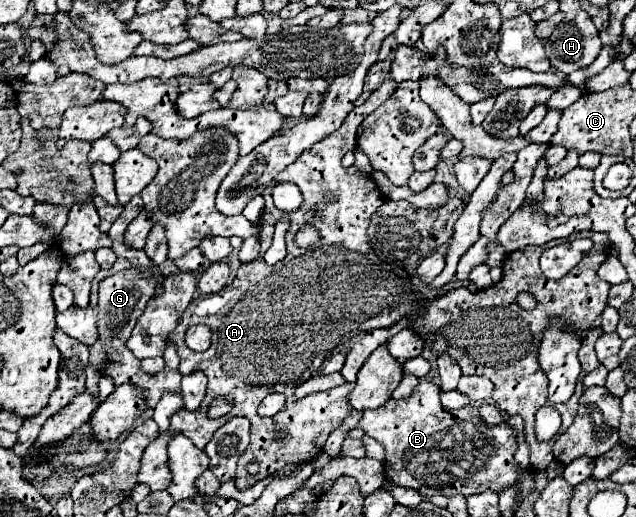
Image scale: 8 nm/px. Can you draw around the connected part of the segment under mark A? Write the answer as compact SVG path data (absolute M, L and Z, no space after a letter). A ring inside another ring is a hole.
M387 75L381 87L373 91L361 107L353 107L339 131L331 133L319 145L305 151L295 163L291 163L269 183L269 187L263 191L265 211L261 213L263 223L259 231L259 257L249 263L241 263L233 283L223 287L219 293L199 295L197 299L193 299L181 315L177 327L169 333L169 341L177 347L177 353L181 357L181 375L203 371L209 379L209 401L201 403L199 413L191 413L184 408L176 413L171 419L171 433L183 433L199 449L203 449L213 433L231 417L247 417L251 421L251 443L245 449L243 457L255 457L259 463L259 473L251 475L247 471L247 461L239 459L235 477L235 485L239 489L255 485L259 479L275 473L287 463L311 461L313 455L321 453L329 433L337 429L351 411L347 395L354 389L355 383L345 382L302 399L295 399L295 389L317 371L317 365L321 365L327 353L331 353L339 343L345 343L365 331L391 327L401 319L407 319L411 323L409 327L417 335L425 337L429 333L429 347L435 355L447 353L461 365L465 375L483 375L491 379L491 383L495 385L493 399L497 407L507 415L523 417L525 441L531 451L533 469L547 469L547 465L555 461L551 451L553 441L573 423L579 397L585 389L582 380L599 365L593 345L603 331L599 331L599 327L591 327L607 307L607 293L611 287L597 275L597 267L609 257L611 251L611 241L605 233L587 233L587 237L591 237L593 241L593 249L589 253L595 255L585 257L559 281L547 281L539 269L539 257L545 247L527 245L507 255L503 263L503 279L491 289L471 293L465 285L461 285L429 301L417 299L419 291L413 287L413 279L403 267L383 263L375 255L367 237L367 227L371 213L375 213L375 209L383 203L383 195L373 179L369 179L365 173L343 169L341 160L347 151L355 149L355 131L359 123L381 103L385 103L395 89L397 83L391 75ZM283 181L295 183L305 197L303 205L293 213L275 209L271 199L273 187ZM327 191L333 191L337 195L333 203L323 201L323 193ZM283 217L289 217L291 221L291 227L285 235L287 257L275 265L267 265L263 253L273 241L275 223ZM303 221L311 221L317 225L321 233L321 241L317 247L299 249L293 243L293 235ZM517 291L535 295L537 307L533 311L523 311L515 303ZM555 317L567 323L571 333L589 329L589 335L583 339L583 345L579 349L583 371L579 376L575 395L563 404L551 404L547 401L547 375L537 361L543 331ZM199 323L211 327L213 333L211 347L203 353L191 351L183 341L185 331L191 325ZM271 391L283 393L287 397L287 403L277 415L259 417L259 401L263 401L265 393ZM217 397L225 397L227 401L231 401L233 409L221 419L209 419L207 409ZM545 405L556 407L561 413L562 425L553 441L537 443L533 433L533 417L535 411ZM279 429L287 433L283 441L275 441L275 431Z

